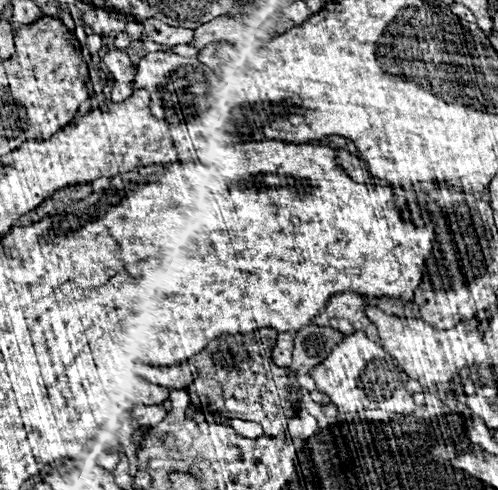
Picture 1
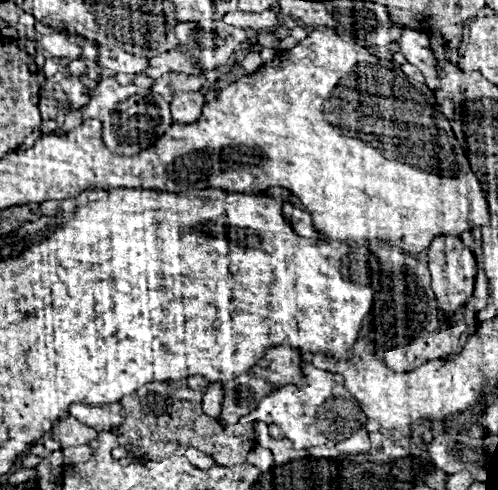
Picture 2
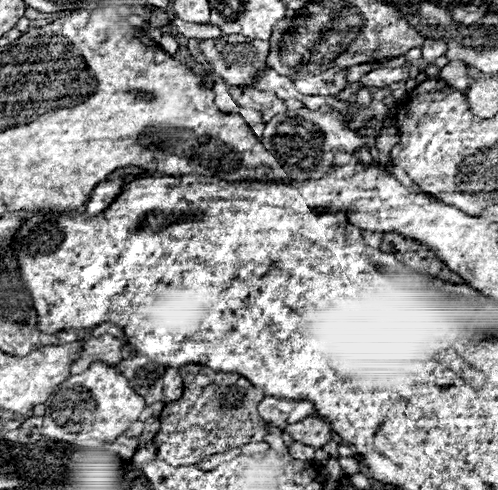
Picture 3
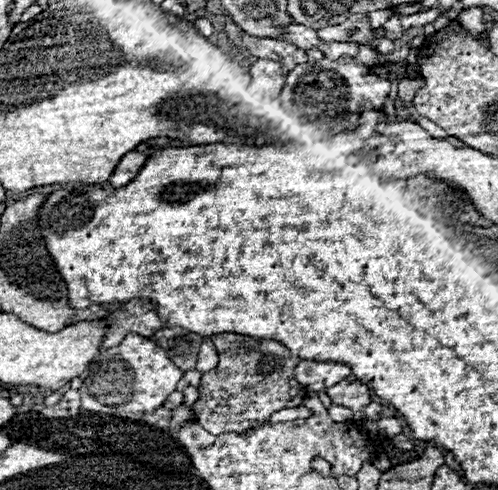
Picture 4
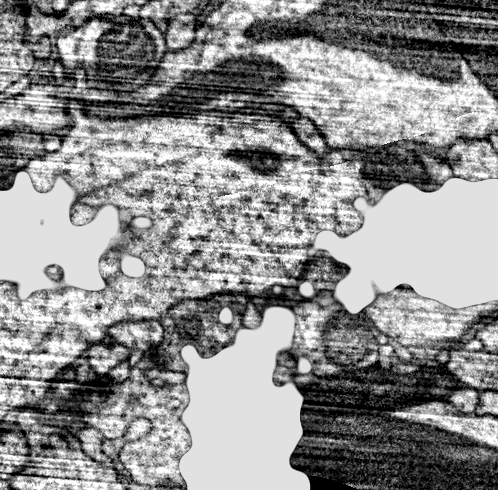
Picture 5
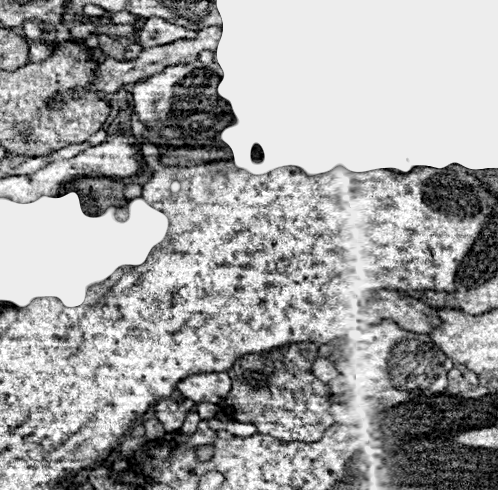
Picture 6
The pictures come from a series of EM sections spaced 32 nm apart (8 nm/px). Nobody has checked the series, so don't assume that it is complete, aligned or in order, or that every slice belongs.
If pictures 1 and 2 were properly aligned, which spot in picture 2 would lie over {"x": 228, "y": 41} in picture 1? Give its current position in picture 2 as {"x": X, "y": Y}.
{"x": 182, "y": 71}

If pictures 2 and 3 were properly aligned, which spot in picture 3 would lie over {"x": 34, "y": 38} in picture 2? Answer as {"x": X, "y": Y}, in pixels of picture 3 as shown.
{"x": 407, "y": 71}

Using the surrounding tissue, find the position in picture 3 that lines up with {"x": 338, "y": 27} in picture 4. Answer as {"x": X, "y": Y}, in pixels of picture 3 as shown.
{"x": 318, "y": 79}

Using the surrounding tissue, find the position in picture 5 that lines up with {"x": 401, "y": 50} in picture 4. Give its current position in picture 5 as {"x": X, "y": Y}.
{"x": 46, "y": 7}

